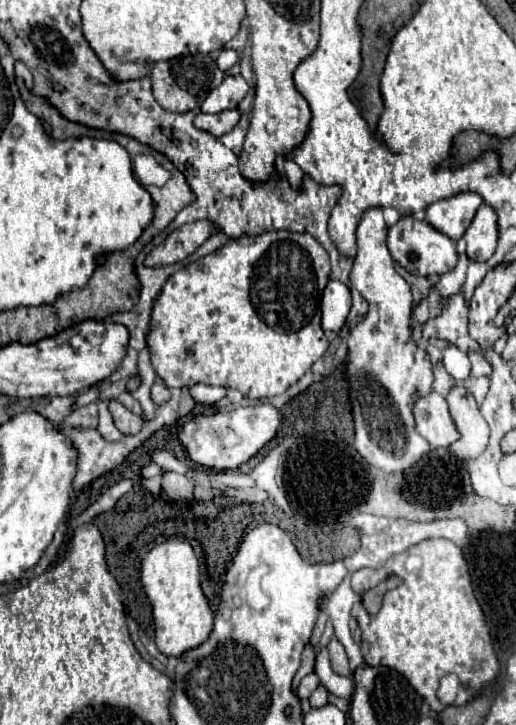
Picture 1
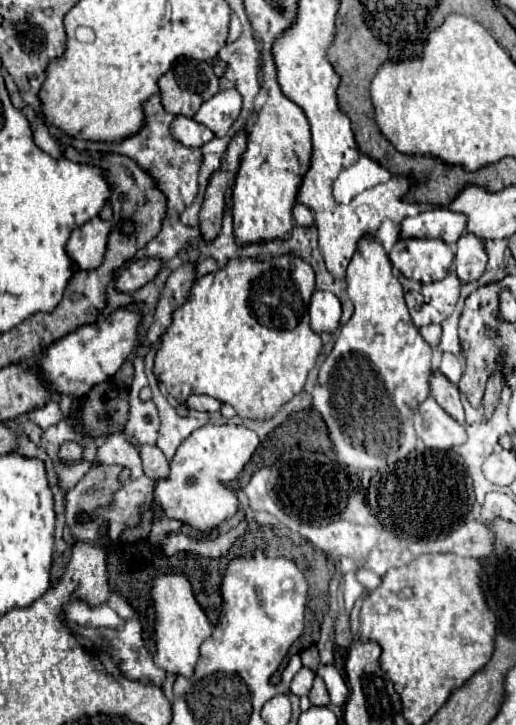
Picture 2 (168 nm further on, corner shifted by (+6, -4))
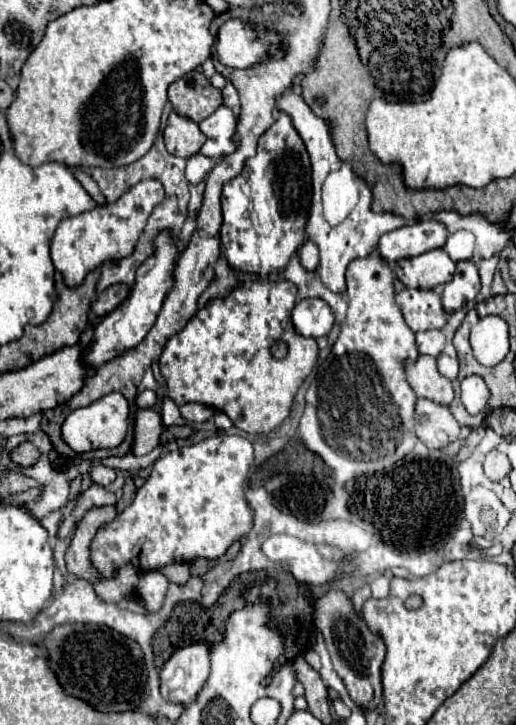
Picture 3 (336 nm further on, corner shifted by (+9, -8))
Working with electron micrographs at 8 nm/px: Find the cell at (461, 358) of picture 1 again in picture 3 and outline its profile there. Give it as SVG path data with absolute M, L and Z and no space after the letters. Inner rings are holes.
M440 354L438 356L438 372L442 376L446 376L448 380L456 380L456 376L458 376L458 360L450 358L446 354Z

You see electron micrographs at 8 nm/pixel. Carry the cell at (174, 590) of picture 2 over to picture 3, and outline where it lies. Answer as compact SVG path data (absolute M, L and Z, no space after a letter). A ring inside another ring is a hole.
M186 640L160 670L162 696L176 704L192 702L210 672L208 642Z

